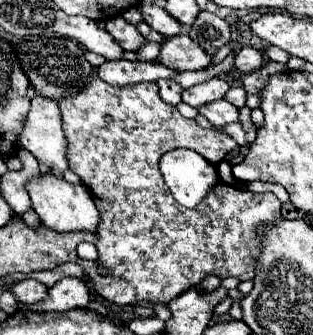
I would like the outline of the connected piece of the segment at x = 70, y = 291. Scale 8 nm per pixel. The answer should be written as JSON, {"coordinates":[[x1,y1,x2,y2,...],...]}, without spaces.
{"coordinates":[[63,278,53,288,49,288,49,296,45,302,37,302,33,306,19,304,19,310,33,312,67,312,75,308,87,308,89,304,89,286,81,278]]}

